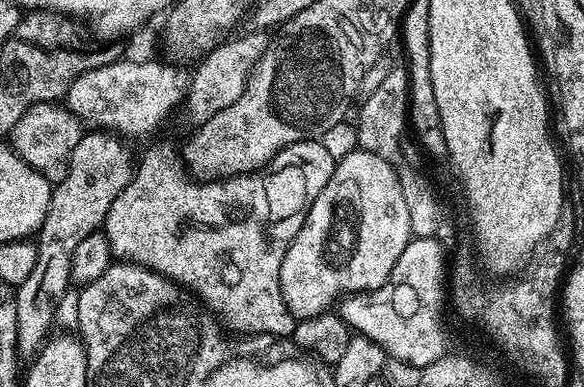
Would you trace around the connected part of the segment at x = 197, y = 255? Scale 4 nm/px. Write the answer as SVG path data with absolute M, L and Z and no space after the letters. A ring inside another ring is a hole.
M321 139L301 140L284 150L280 150L280 154L276 154L276 158L272 158L256 172L228 176L225 180L208 181L199 180L192 176L183 153L181 151L177 152L172 145L152 145L142 157L140 155L137 157L134 177L128 182L128 186L124 186L124 190L118 195L116 202L112 202L112 206L106 215L104 231L115 257L122 262L142 264L162 276L169 277L177 284L189 288L200 300L204 301L207 308L221 317L227 325L230 323L236 331L242 332L238 334L249 334L250 336L261 336L263 338L269 338L269 336L293 337L296 317L288 310L288 306L284 302L284 294L280 290L280 266L284 262L284 254L290 249L291 242L296 238L296 234L300 234L300 230L304 226L308 205L316 202L320 190L324 190L324 186L328 186L328 178L332 178L334 173L336 156L333 156L322 143Z

